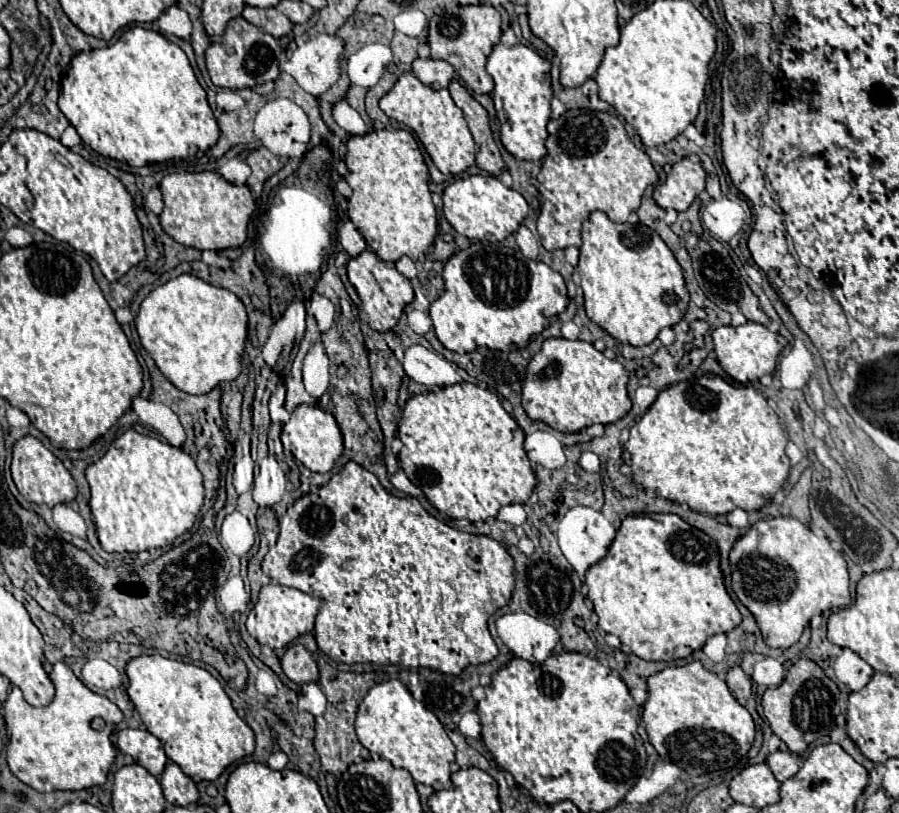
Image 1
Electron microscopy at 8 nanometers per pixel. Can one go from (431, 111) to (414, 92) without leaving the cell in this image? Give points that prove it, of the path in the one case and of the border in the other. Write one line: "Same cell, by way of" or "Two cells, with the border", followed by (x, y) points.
Same cell, by way of (430, 106)

